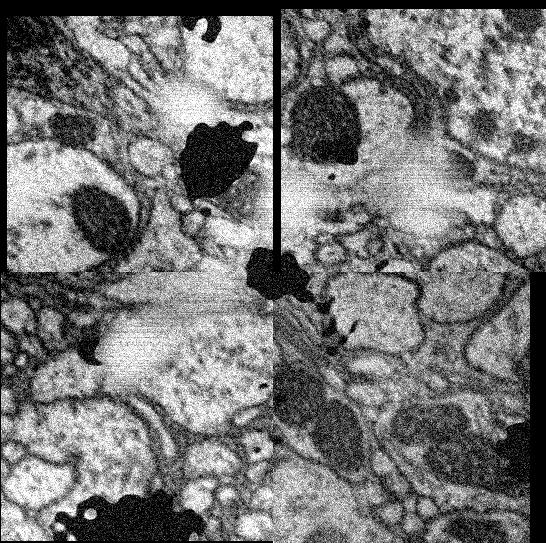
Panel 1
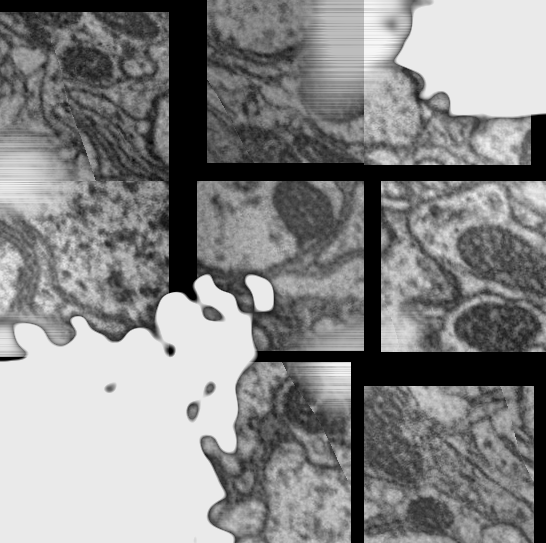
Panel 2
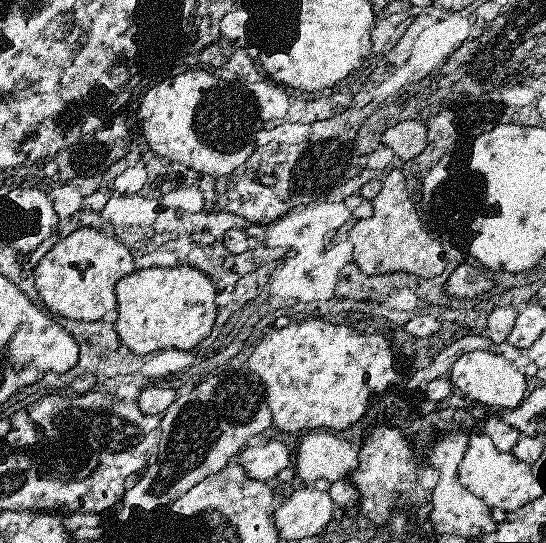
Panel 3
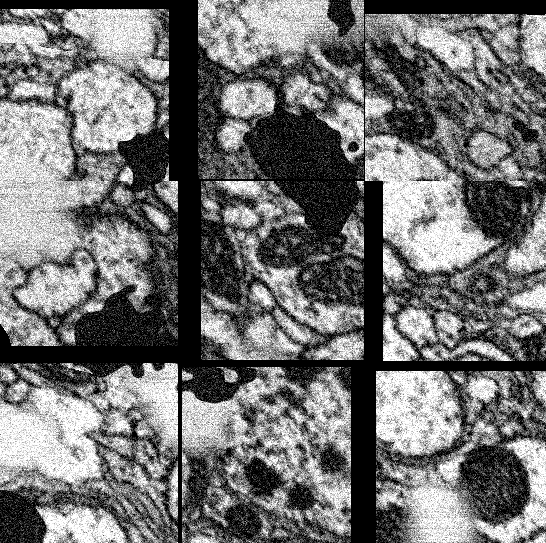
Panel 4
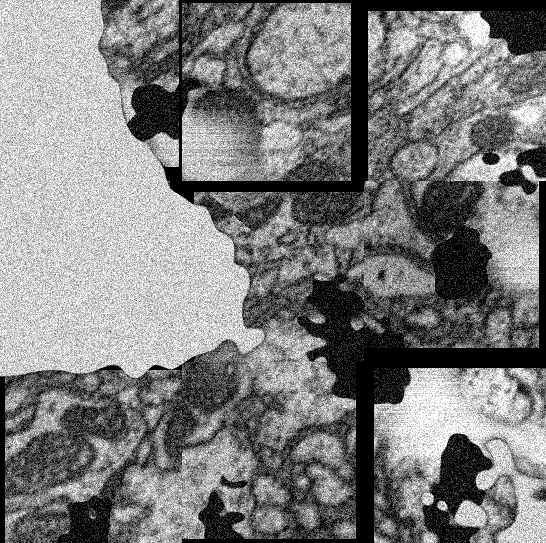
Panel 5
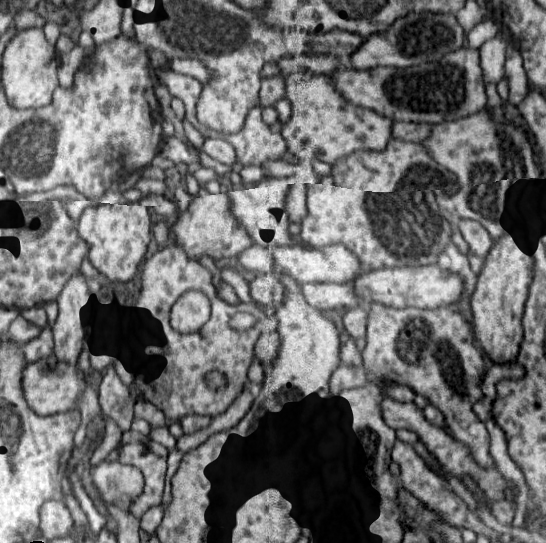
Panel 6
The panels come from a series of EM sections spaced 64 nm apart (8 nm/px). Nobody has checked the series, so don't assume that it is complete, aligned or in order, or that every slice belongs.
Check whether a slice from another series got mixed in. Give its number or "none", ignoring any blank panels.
6

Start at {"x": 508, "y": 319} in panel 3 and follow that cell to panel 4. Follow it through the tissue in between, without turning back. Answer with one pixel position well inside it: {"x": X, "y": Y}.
{"x": 450, "y": 329}

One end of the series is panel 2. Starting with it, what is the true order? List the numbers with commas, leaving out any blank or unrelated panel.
2, 5, 1, 4, 3

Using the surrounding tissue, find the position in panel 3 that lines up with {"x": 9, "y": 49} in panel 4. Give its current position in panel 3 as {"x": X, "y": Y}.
{"x": 177, "y": 218}

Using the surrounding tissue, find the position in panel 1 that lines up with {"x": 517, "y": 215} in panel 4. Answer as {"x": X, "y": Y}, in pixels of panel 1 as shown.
{"x": 123, "y": 228}

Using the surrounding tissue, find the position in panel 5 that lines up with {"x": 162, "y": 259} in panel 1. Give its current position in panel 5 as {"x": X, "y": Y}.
{"x": 393, "y": 238}

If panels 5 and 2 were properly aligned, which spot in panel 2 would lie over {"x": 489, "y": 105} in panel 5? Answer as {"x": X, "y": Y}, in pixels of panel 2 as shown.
{"x": 429, "y": 487}

